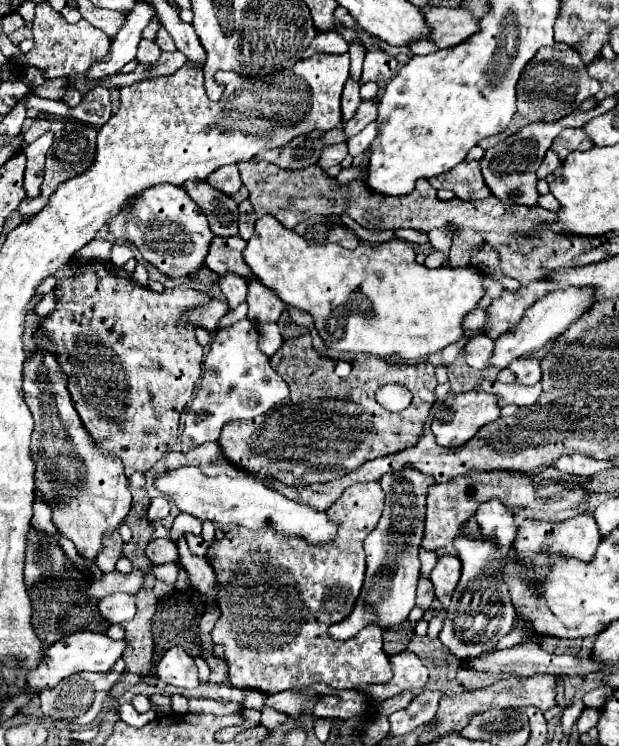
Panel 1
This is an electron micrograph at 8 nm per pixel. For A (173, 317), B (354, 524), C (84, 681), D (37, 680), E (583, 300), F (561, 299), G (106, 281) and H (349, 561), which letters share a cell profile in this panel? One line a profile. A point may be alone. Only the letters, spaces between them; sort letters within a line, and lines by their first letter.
A G
B H
C
D
E F

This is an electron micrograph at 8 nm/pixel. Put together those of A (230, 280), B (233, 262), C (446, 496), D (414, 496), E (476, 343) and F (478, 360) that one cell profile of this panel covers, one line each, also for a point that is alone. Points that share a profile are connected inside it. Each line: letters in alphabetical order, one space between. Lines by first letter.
A
B
C
D
E F

